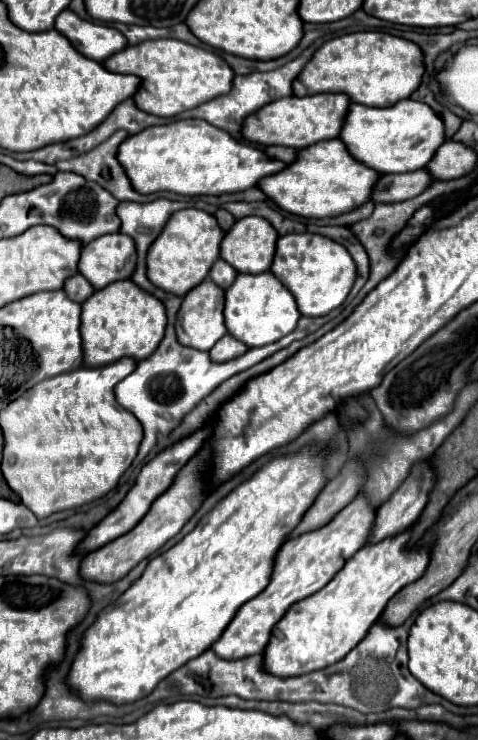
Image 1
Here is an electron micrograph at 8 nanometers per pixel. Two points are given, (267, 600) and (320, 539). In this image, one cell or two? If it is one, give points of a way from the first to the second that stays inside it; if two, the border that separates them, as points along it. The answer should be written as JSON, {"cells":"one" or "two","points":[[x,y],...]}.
{"cells":"one","points":[[267,592]]}

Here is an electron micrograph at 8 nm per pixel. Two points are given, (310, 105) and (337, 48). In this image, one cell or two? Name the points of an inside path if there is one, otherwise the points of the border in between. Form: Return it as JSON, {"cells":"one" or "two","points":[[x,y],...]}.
{"cells":"two","points":[[294,95],[305,97],[324,93],[343,93],[347,94],[347,96],[351,98],[352,103]]}

